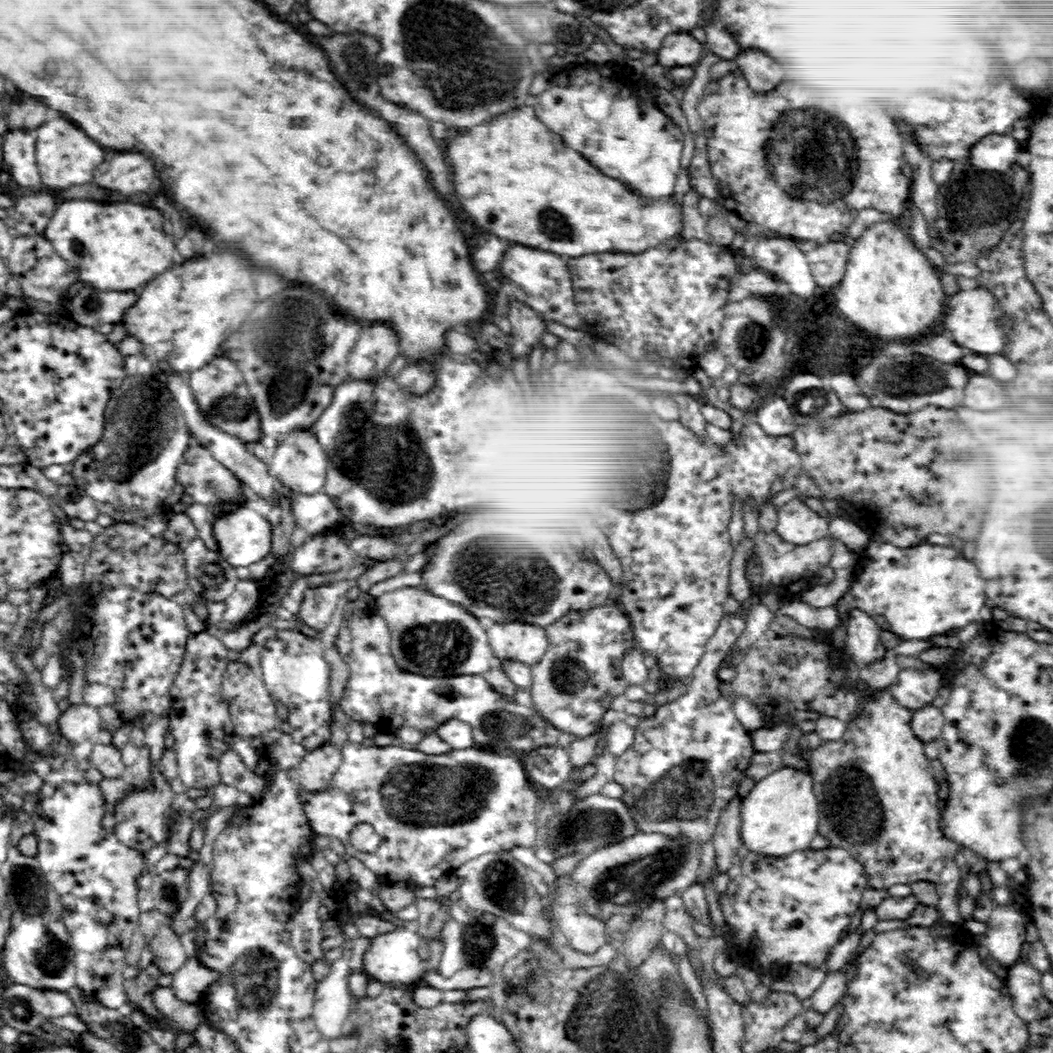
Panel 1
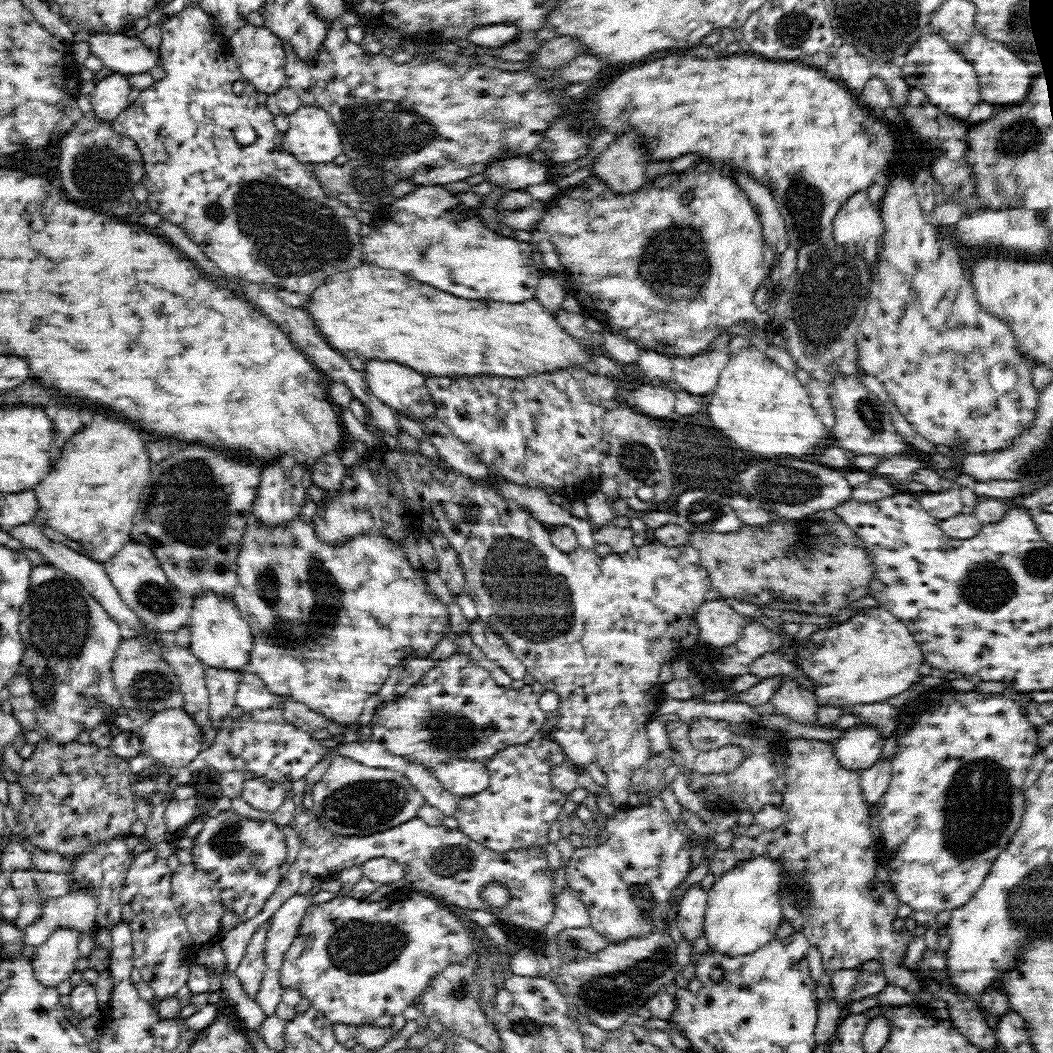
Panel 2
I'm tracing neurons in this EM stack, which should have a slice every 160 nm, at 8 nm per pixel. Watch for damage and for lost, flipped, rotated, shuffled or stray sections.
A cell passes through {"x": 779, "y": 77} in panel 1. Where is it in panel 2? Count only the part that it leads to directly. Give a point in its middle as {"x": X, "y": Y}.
{"x": 622, "y": 164}

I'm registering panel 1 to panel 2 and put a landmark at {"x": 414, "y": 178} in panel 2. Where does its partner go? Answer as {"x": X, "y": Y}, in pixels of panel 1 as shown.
{"x": 605, "y": 29}

